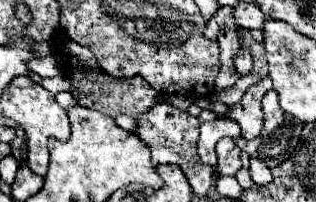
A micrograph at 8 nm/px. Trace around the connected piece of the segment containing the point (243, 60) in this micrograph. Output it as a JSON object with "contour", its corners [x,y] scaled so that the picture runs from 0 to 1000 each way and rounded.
{"contour":[[[759,248],[759,257],[741,277],[741,347],[747,347],[753,366],[785,366],[791,337],[797,337],[797,277],[791,277],[791,257]]]}

